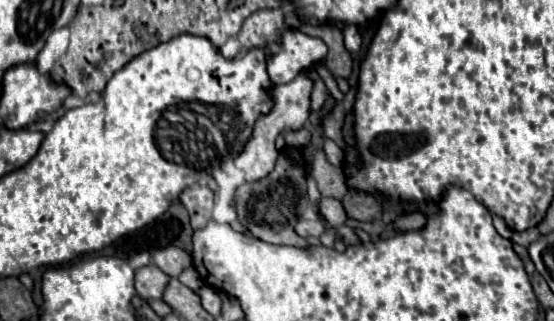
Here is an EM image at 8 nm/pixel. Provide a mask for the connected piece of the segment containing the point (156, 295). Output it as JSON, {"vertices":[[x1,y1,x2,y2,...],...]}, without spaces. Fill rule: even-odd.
{"vertices":[[154,263,140,267,136,271,136,293,148,301,148,299,162,299,166,291,166,283,170,283,170,277,158,269]]}

